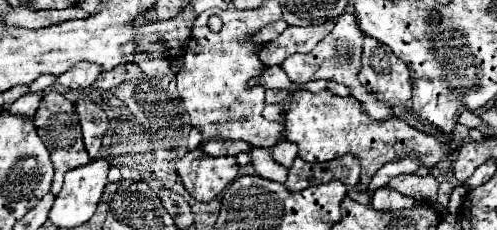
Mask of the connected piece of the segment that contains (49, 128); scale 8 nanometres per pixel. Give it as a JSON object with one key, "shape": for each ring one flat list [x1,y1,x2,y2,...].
{"shape":[[49,91,43,95,41,99,41,105,37,109,37,113,33,115,33,125,41,137,41,141,45,143,45,147,49,149,51,153,51,161,53,161,53,167,55,167,55,177,53,177,53,185,51,185,51,193,57,195,61,191,61,185,63,185,63,175,69,171,69,169,75,169,75,167,81,167,81,165,87,165,91,161,89,153,85,151,85,145,83,145,83,137,81,137,81,127,79,127,79,119,77,119,77,113,75,113,75,107,71,101,67,101,61,93,57,91]]}

